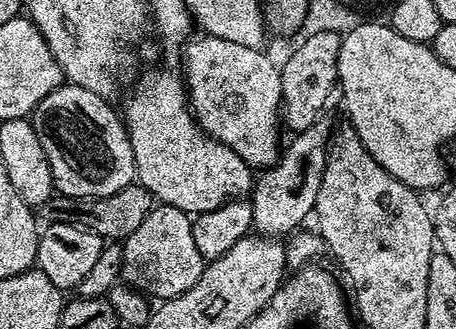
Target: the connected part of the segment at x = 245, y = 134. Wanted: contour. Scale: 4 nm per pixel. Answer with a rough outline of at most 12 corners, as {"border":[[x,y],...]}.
{"border":[[184,45],[201,131],[254,170],[282,147],[281,70],[261,48]]}

